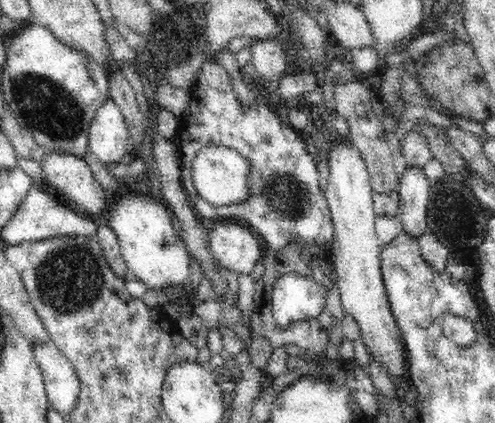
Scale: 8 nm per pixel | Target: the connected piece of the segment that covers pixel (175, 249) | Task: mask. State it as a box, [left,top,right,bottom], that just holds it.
[107,193,191,289]

